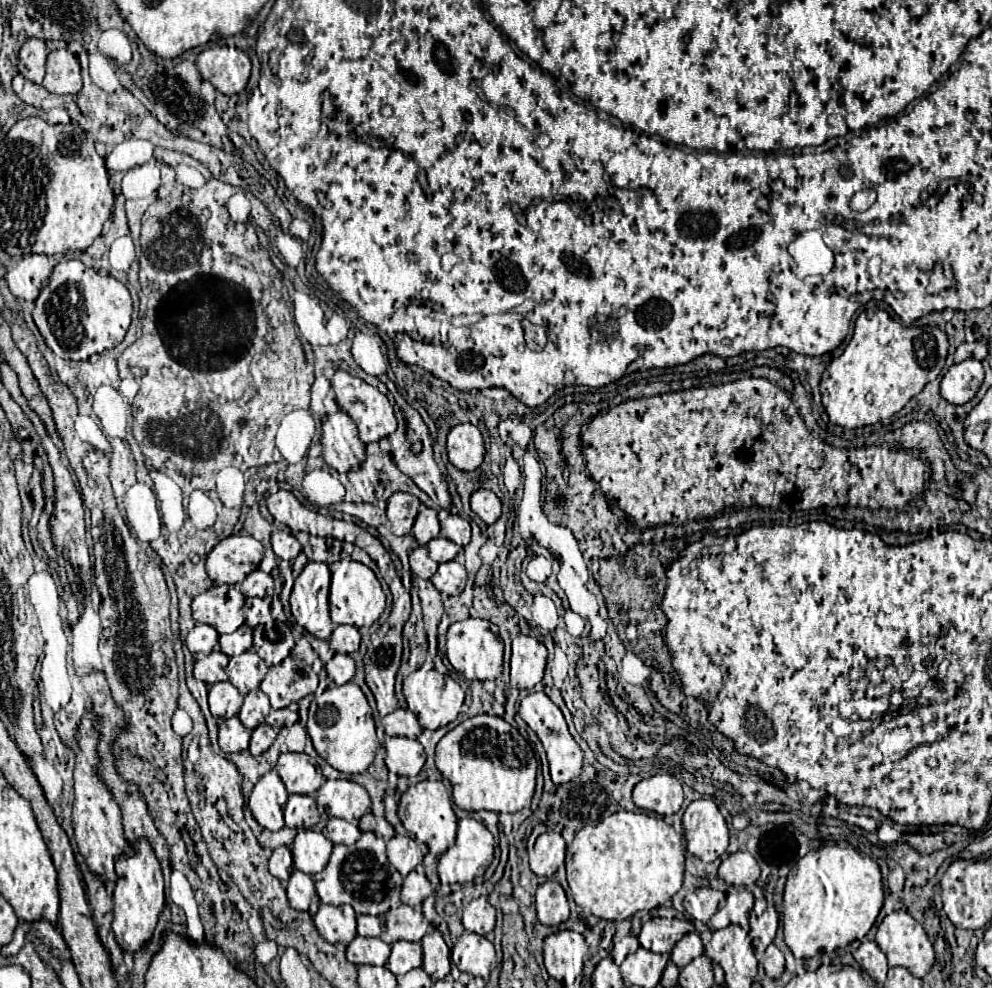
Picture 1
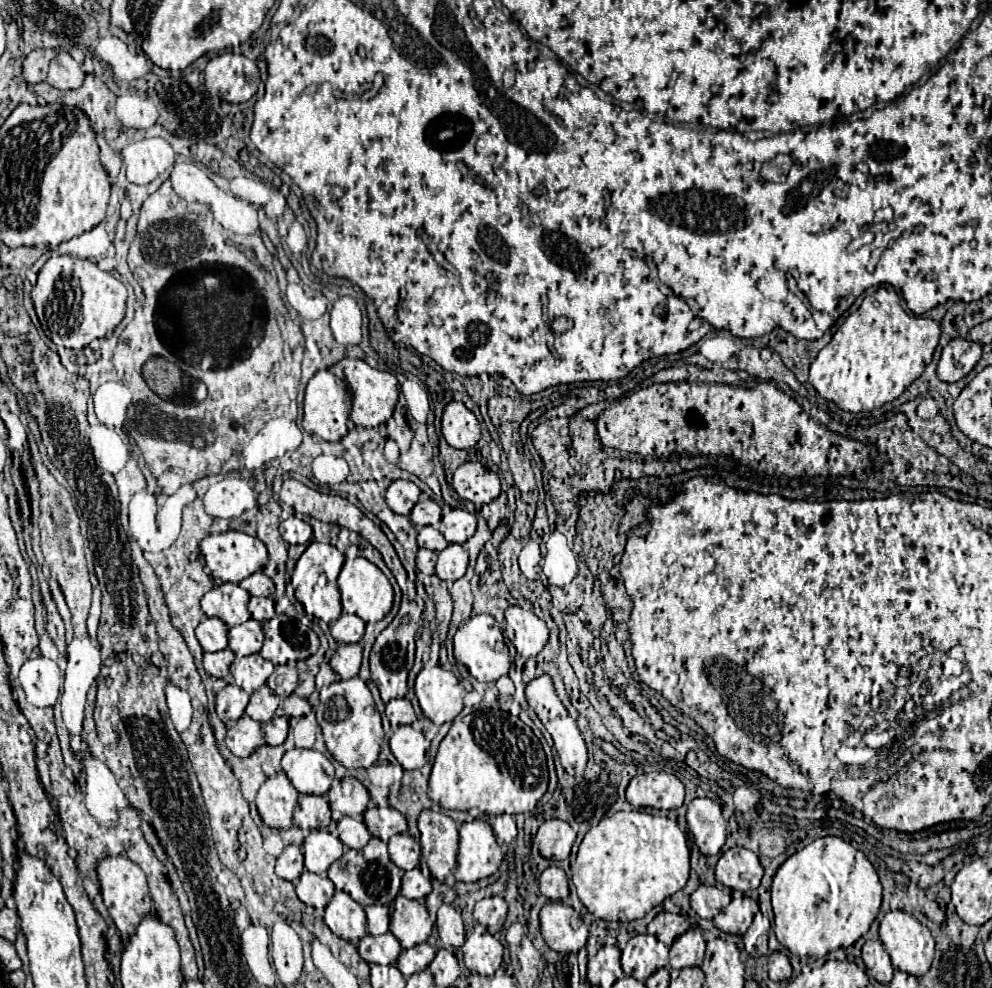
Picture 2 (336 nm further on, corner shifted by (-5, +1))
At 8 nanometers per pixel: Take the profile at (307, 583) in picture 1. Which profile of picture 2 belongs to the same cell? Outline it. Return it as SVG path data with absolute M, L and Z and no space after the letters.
M312 542L306 548L306 552L300 556L300 560L296 562L296 570L292 574L292 584L298 584L296 600L304 606L308 616L314 616L326 624L340 618L342 604L340 604L340 590L338 590L336 578L342 570L342 564L344 564L342 552L338 552L338 548L332 544L320 544L320 542Z

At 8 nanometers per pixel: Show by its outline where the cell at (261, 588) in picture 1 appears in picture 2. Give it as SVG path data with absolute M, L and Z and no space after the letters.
M256 572L240 582L244 590L250 592L250 596L270 596L272 592L272 580L264 572Z

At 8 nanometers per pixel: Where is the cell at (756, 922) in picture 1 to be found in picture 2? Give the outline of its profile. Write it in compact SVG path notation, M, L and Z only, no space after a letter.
M758 912L753 919L752 925L744 934L745 951L760 958L768 954L768 933L770 930L770 921Z

